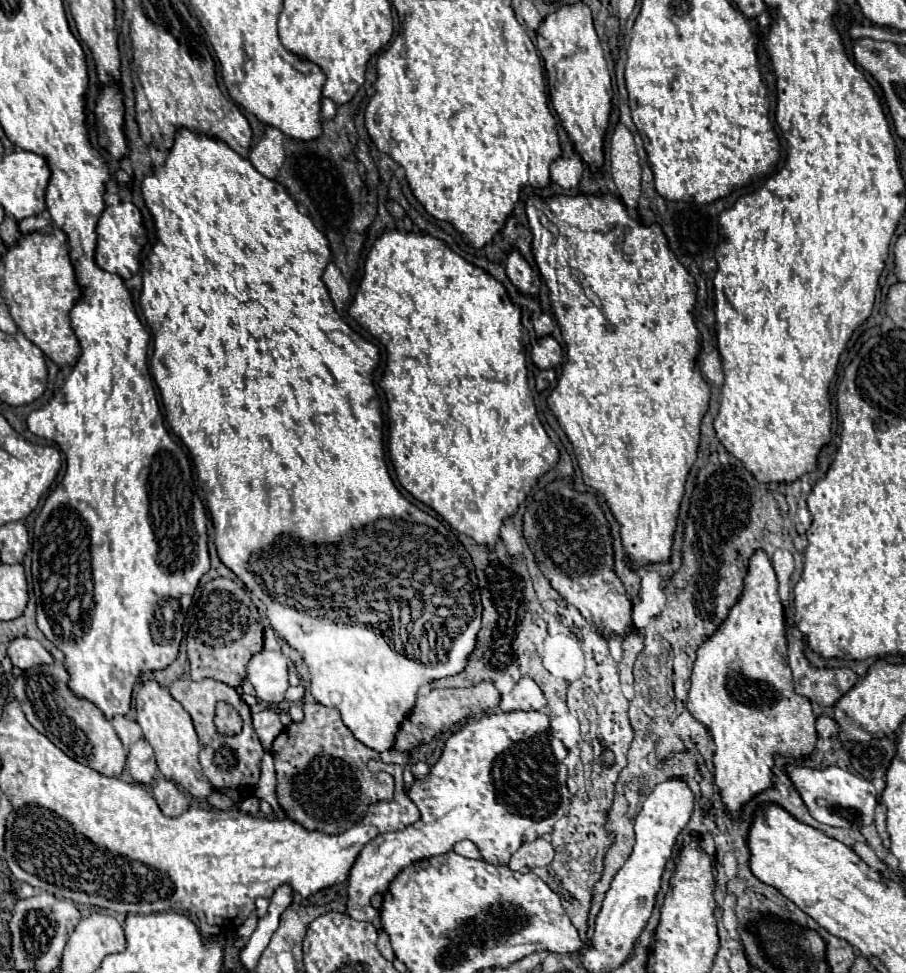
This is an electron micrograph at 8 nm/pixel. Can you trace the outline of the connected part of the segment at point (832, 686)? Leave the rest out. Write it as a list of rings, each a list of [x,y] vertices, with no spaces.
[[[786,626],[786,636],[792,638],[788,642],[788,664],[798,694],[820,706],[834,706],[858,682],[858,676],[850,668],[814,668],[804,656],[806,636],[796,626]]]

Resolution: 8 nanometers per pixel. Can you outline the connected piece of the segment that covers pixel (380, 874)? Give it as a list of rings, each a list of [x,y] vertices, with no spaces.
[[[500,712],[484,714],[480,720],[468,720],[458,732],[454,732],[442,750],[440,760],[430,768],[424,780],[414,780],[406,790],[406,796],[418,806],[420,820],[398,832],[380,834],[370,840],[354,862],[348,878],[348,908],[346,914],[354,920],[364,920],[380,930],[378,910],[370,906],[370,898],[378,892],[386,892],[390,882],[400,874],[402,868],[420,862],[422,858],[432,858],[446,854],[460,840],[472,840],[482,852],[484,860],[496,866],[506,866],[510,856],[524,844],[552,832],[554,824],[564,816],[570,806],[572,794],[566,788],[568,770],[564,766],[568,750],[552,734],[550,718],[544,712]]]

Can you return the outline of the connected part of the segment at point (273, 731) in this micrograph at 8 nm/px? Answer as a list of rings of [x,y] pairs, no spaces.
[[[274,712],[252,714],[252,726],[254,726],[254,730],[256,730],[256,734],[266,750],[270,750],[274,738],[284,730],[278,714],[274,714]]]

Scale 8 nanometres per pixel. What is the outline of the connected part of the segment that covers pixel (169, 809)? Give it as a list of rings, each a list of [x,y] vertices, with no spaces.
[[[160,778],[156,780],[154,788],[152,788],[152,794],[154,794],[154,800],[158,802],[160,810],[166,814],[166,816],[180,816],[182,812],[186,812],[188,808],[188,798],[186,794],[170,780],[166,778]]]

